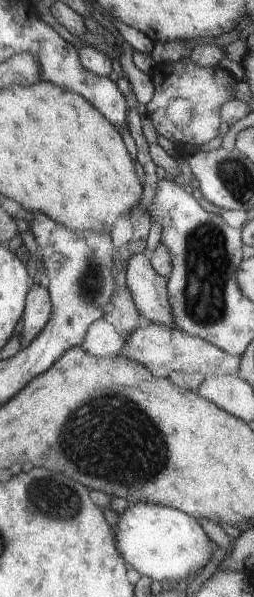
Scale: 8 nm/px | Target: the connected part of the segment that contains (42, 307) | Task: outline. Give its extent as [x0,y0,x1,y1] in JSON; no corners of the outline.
[21,282,52,347]

